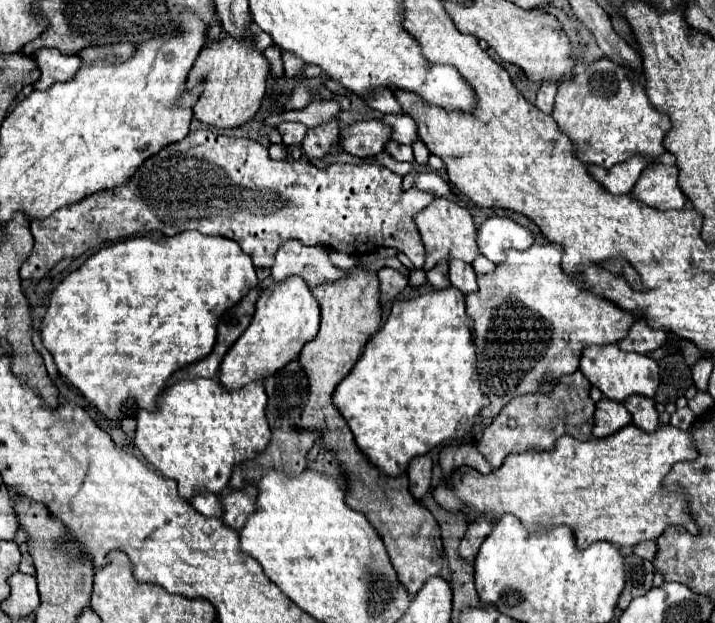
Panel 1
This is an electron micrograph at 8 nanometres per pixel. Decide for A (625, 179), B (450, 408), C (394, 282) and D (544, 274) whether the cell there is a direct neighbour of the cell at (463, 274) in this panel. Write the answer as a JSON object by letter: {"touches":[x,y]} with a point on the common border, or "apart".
{"A":"apart","B":{"touches":[459,289]},"C":"apart","D":{"touches":[477,287]}}

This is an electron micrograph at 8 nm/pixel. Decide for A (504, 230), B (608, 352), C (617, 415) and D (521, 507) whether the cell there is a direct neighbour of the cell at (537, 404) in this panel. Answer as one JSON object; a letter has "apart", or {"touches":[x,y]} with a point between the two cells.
{"A":"apart","B":{"touches":[585,377]},"C":{"touches":[593,420]},"D":{"touches":[543,449]}}

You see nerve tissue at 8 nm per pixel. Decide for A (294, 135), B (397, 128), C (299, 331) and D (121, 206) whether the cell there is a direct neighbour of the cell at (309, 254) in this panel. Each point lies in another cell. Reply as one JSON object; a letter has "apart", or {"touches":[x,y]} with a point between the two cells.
{"A":"apart","B":"apart","C":{"touches":[296,276]},"D":{"touches":[300,242]}}

